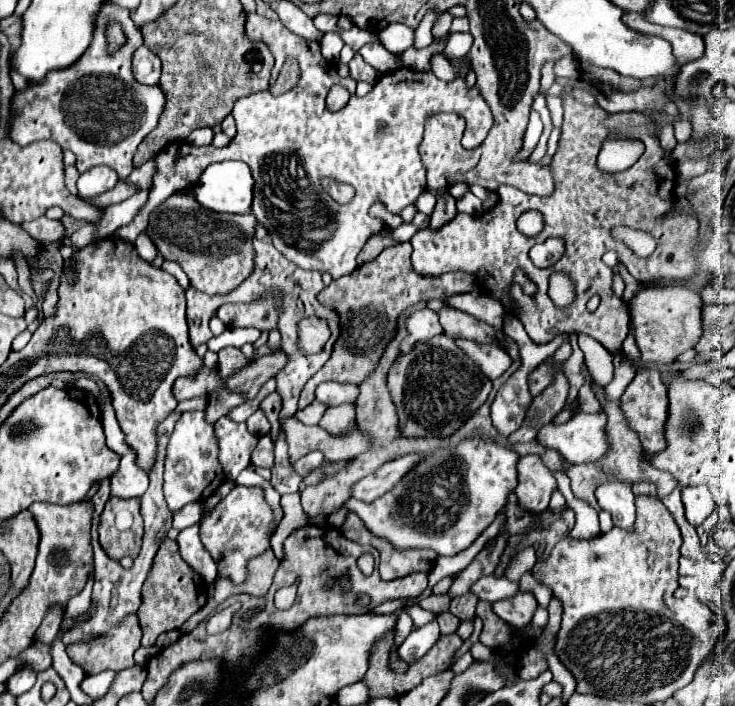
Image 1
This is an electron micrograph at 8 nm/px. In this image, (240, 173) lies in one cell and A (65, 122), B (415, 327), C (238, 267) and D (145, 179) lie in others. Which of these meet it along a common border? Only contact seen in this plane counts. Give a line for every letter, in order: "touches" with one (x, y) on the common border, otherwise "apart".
A: apart
B: apart
C: touches (215, 210)
D: apart

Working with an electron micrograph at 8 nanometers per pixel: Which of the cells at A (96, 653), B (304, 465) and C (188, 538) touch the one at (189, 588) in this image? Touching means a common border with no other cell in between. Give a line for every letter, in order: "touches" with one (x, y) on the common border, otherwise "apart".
A: touches (140, 628)
B: apart
C: touches (183, 558)

